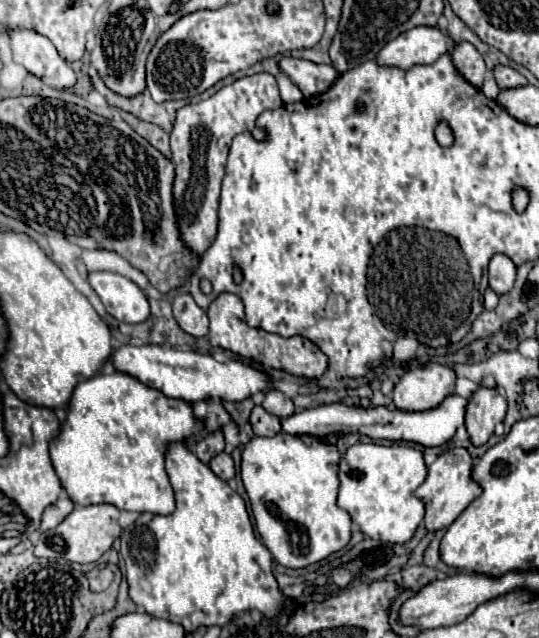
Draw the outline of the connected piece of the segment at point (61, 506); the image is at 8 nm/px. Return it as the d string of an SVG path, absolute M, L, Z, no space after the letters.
M62 494L60 498L58 498L58 502L56 504L52 504L52 506L48 506L46 510L44 510L44 516L42 516L42 526L40 526L40 530L50 530L50 528L56 528L70 512L74 510L74 502L66 496L66 494Z

